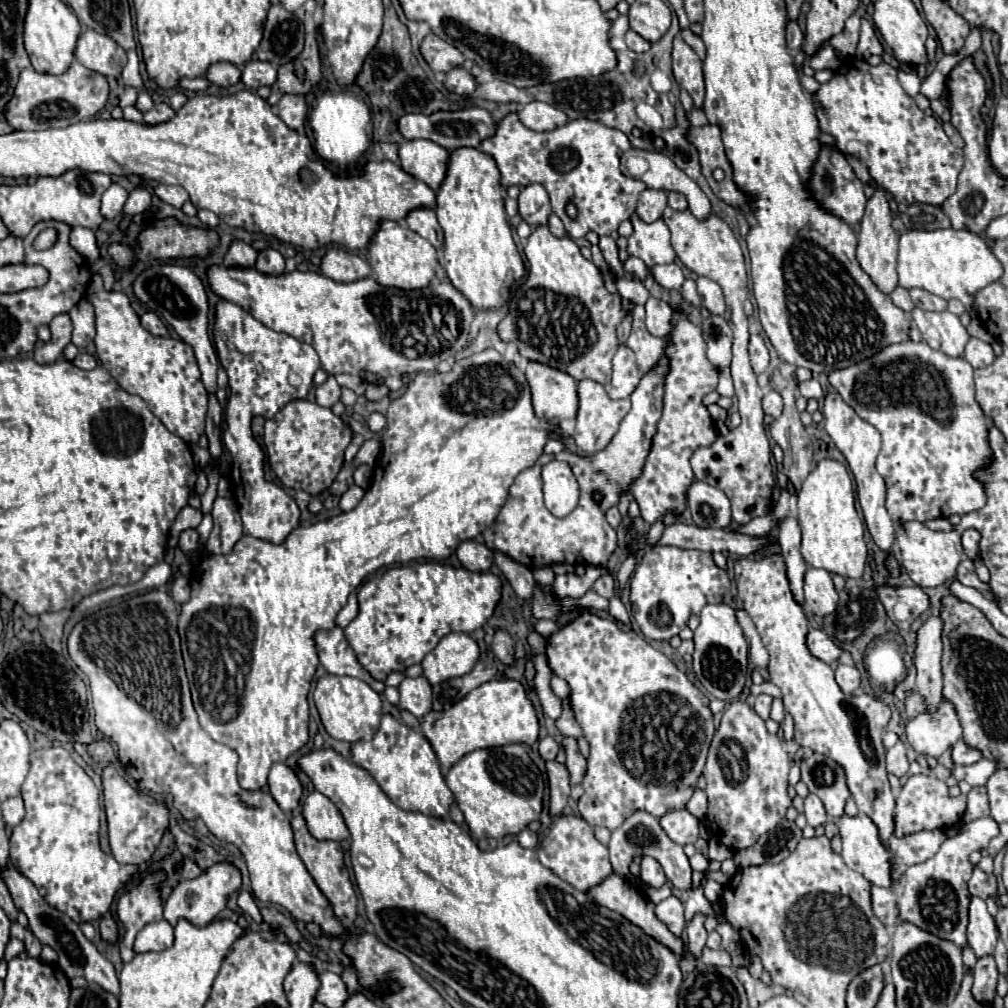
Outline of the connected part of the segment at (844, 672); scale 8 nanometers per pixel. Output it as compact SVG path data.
M838 665L838 669L836 669L836 683L840 685L840 689L844 693L852 693L860 685L858 669L856 667L848 667L848 665Z

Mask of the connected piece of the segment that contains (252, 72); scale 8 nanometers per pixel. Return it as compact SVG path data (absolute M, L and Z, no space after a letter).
M248 61L242 71L242 83L250 89L256 91L260 85L272 85L276 81L276 69L270 63L264 61Z

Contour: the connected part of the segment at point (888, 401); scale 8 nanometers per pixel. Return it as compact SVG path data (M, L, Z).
M904 341L904 343L894 343L894 345L886 345L880 353L872 355L870 359L864 359L860 363L854 363L846 369L838 369L838 371L832 371L828 375L828 381L830 385L836 389L836 393L844 399L846 405L850 405L864 421L868 421L870 425L874 425L880 435L882 435L882 449L880 449L880 455L878 455L878 461L876 461L876 469L878 473L884 477L886 481L886 509L890 513L890 517L896 521L896 523L906 523L906 521L928 521L928 519L936 519L936 517L948 517L952 513L958 513L958 515L966 515L970 511L976 511L976 509L982 509L986 505L986 487L980 479L976 479L976 471L980 469L986 469L990 467L992 463L992 449L990 449L990 441L988 441L988 419L982 411L982 407L978 405L974 393L974 369L972 365L966 361L966 359L960 359L960 357L948 357L944 355L942 351L936 351L932 349L930 345L926 345L924 341Z

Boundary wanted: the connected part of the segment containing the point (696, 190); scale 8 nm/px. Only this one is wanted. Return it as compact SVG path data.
M630 149L622 155L622 171L630 177L636 177L636 179L642 179L650 189L662 189L666 193L670 191L676 191L676 193L682 193L688 201L688 207L690 207L690 213L698 219L698 221L706 221L712 213L712 207L710 207L710 201L708 197L704 195L704 191L684 173L680 171L670 157L662 155L662 153L656 153L656 151L642 151L642 149Z

